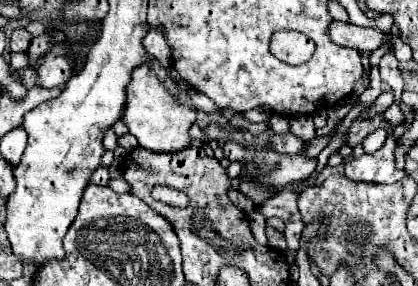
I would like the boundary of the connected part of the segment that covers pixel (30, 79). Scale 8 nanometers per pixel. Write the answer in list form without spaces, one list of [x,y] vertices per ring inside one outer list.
[[[29,67],[20,69],[19,72],[16,70],[16,77],[20,79],[20,82],[27,88],[30,89],[36,85],[37,74],[33,69]]]

